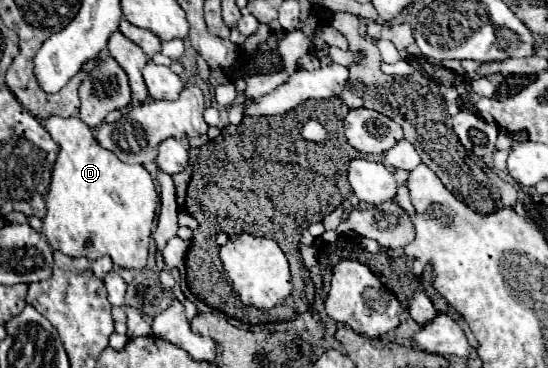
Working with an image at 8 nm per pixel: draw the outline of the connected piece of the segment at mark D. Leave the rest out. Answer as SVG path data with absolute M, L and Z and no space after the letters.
M51 116L44 128L59 144L51 186L45 196L47 213L41 228L49 246L73 258L85 256L87 260L97 260L111 256L115 266L143 270L157 210L157 192L151 174L139 164L119 162L115 154L101 150L89 126L75 116Z

